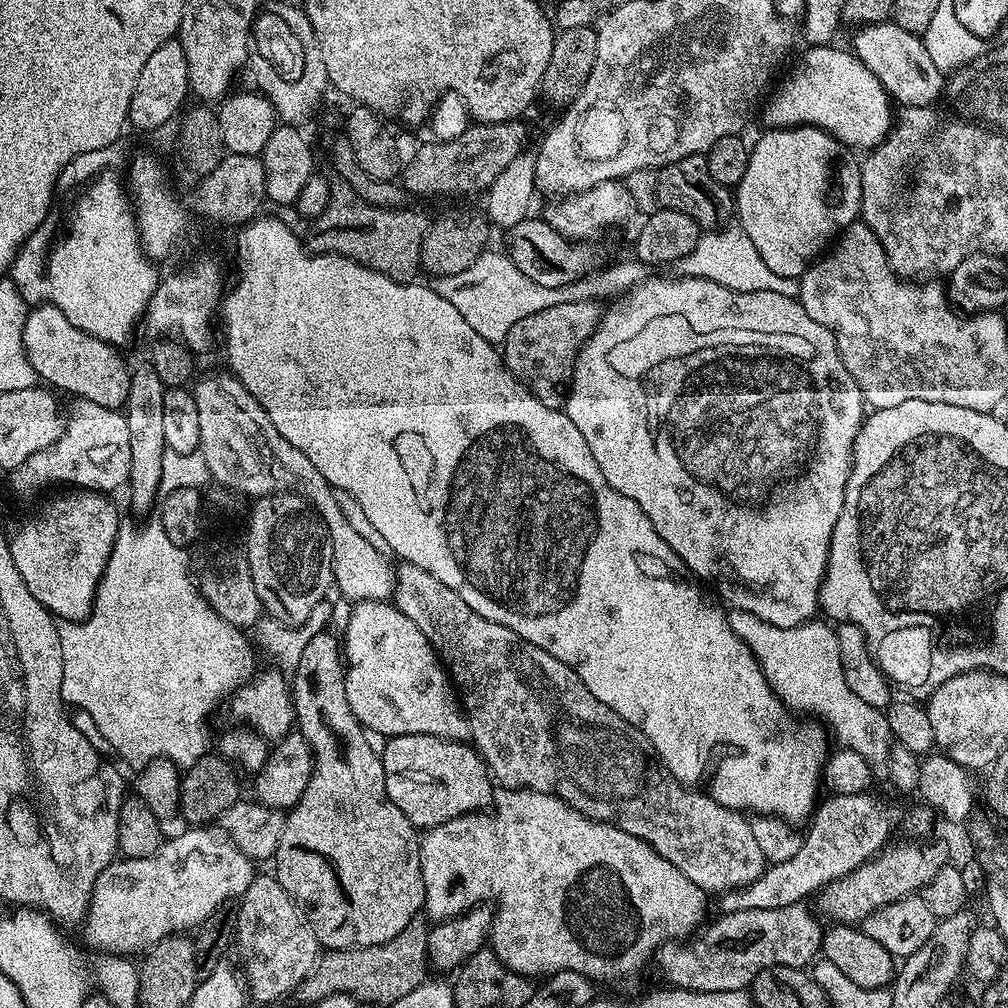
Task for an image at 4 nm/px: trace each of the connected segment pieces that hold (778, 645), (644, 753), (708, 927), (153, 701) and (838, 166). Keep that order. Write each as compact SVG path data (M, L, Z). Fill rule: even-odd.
M732 608L728 612L728 621L734 634L738 634L738 638L742 638L742 642L746 642L746 646L752 651L761 670L764 671L768 685L776 691L777 698L787 708L796 714L809 712L812 715L809 717L827 725L831 735L835 739L837 736L843 747L855 749L866 760L872 768L873 777L880 778L880 775L883 777L887 773L890 751L894 743L887 715L879 708L866 706L866 702L862 702L862 698L858 698L858 694L854 694L854 690L850 690L850 686L846 686L846 674L842 674L842 658L838 654L838 638L835 627L829 626L827 623L824 625L809 622L783 628L774 626L770 622L762 622L762 618L741 608Z
M407 562L401 563L399 566L401 568L395 569L394 603L410 618L410 622L414 622L414 626L418 626L418 630L422 630L422 634L428 636L433 650L440 657L457 693L459 693L458 699L464 713L468 716L472 731L471 743L479 752L480 757L484 759L489 773L494 777L497 785L504 788L529 788L535 792L545 792L558 797L559 800L566 802L574 810L578 810L592 820L601 820L606 824L613 824L626 830L626 834L649 844L666 862L670 862L670 866L676 866L678 870L682 870L682 874L686 874L686 878L690 878L690 882L694 882L705 894L712 894L712 892L723 894L732 888L745 888L764 873L766 861L761 847L757 845L757 840L754 838L749 817L743 811L727 808L714 802L714 798L710 798L707 792L701 792L687 784L681 784L680 781L673 778L654 755L648 741L644 739L644 735L634 726L627 724L614 710L610 710L610 706L598 702L598 698L594 698L594 694L590 694L590 690L586 690L582 678L578 678L576 671L570 666L566 666L566 662L558 662L558 658L546 654L546 650L534 646L534 642L526 642L526 638L514 634L514 630L510 630L498 622L490 622L490 618L482 618L482 614L470 610L470 606L466 606L466 602L462 602L462 598L458 598L458 594L454 594L454 590L450 590L450 586L446 586L438 578L434 578L434 574L430 574L422 566Z
M804 902L778 910L725 912L719 918L721 920L716 920L713 924L705 923L691 938L662 944L656 949L654 965L665 980L665 985L685 988L688 992L742 992L751 985L759 972L770 966L807 969L817 959L824 937L824 928L817 913Z
M152 518L145 524L121 523L118 534L114 538L114 550L110 550L110 558L106 562L106 570L100 579L100 585L96 591L96 601L92 604L92 612L84 620L66 620L59 625L60 642L62 644L62 698L65 705L73 709L90 714L102 730L106 742L110 742L112 752L120 755L130 767L135 770L143 770L153 760L171 760L181 769L187 770L198 762L209 751L208 748L208 719L212 711L220 704L220 699L231 697L237 688L248 683L258 671L256 665L257 647L250 639L249 633L242 628L235 628L230 622L226 622L210 605L205 602L200 593L194 572L188 569L188 556L183 547L170 542L166 530L160 525L159 519Z
M774 128L761 133L756 145L751 145L746 174L742 174L742 182L734 189L734 216L740 219L737 220L739 228L754 242L754 250L758 250L762 262L766 262L774 274L799 278L830 242L860 216L861 161L855 160L845 145L820 128Z

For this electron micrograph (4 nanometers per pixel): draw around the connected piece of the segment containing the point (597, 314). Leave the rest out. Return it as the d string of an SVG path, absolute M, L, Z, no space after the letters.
M598 300L558 302L558 306L546 306L546 310L538 310L538 314L526 314L526 318L522 318L522 322L514 322L514 326L510 326L510 334L506 334L502 345L504 365L512 371L518 383L526 386L526 390L542 402L542 406L563 409L568 403L568 389L572 387L578 354L600 325L601 315L602 304Z

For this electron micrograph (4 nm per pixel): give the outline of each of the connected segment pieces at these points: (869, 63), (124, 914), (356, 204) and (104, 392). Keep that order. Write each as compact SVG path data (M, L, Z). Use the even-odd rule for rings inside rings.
M894 22L866 24L855 29L851 51L882 82L889 95L900 106L925 108L943 97L946 76L930 58L923 39L910 30L902 30Z
M188 826L185 829L181 836L172 836L169 840L167 837L154 855L113 859L102 870L102 874L98 874L82 927L89 942L101 948L101 953L133 954L139 948L151 948L167 936L196 930L223 904L243 896L250 882L256 879L257 865L232 841L223 827Z
M346 182L333 187L330 206L314 224L324 232L324 240L331 251L341 256L351 256L359 264L373 268L403 284L415 281L421 275L420 255L422 240L430 223L430 216L416 208L405 206L381 206L364 200Z
M40 302L29 311L24 327L24 349L36 370L37 377L53 389L77 392L81 399L98 402L107 408L123 409L130 393L132 373L115 343L92 336L74 326L58 306Z

